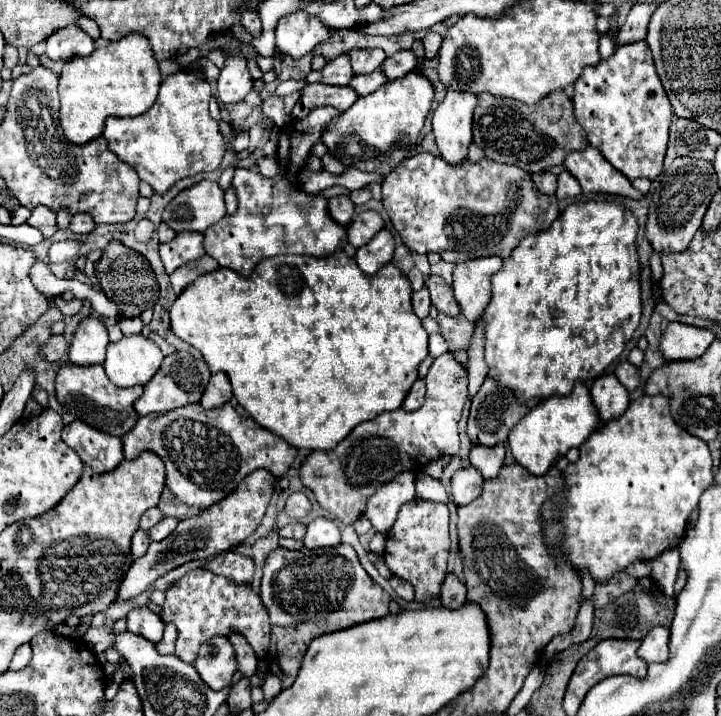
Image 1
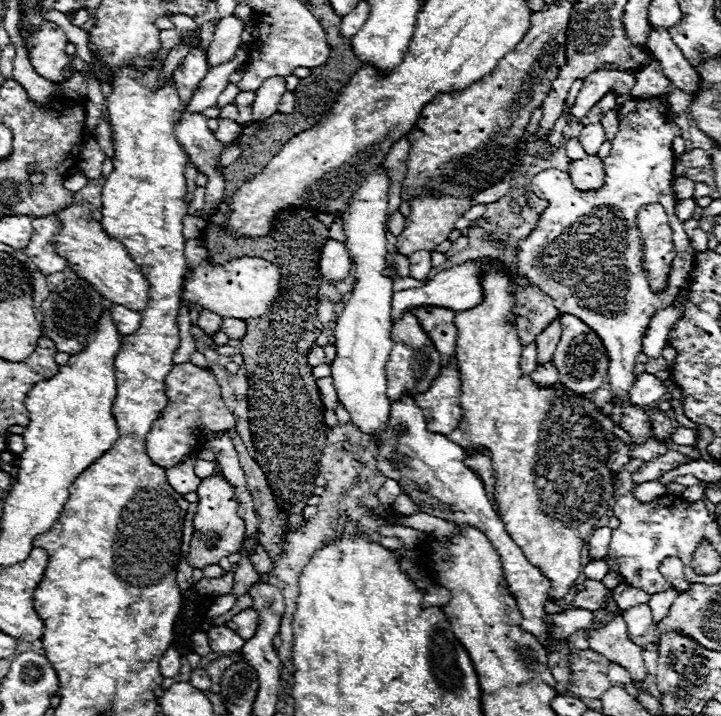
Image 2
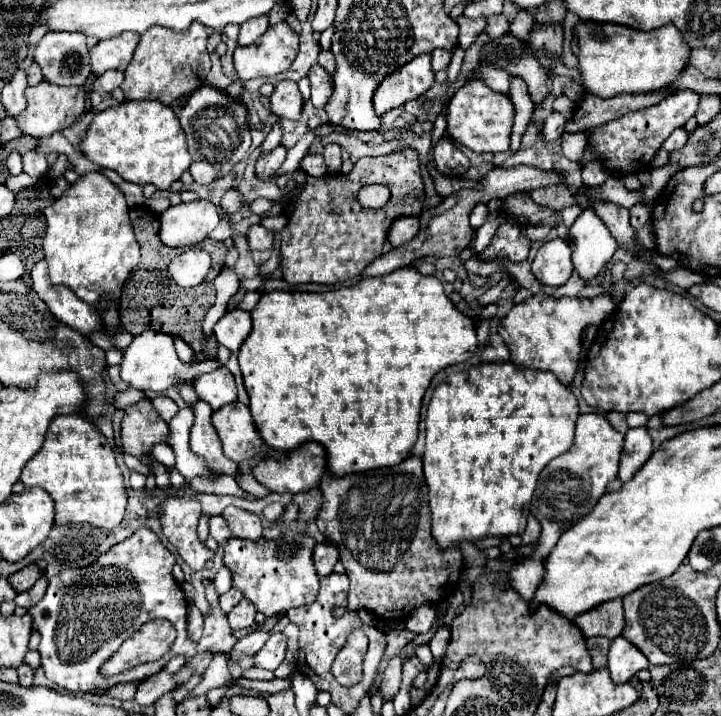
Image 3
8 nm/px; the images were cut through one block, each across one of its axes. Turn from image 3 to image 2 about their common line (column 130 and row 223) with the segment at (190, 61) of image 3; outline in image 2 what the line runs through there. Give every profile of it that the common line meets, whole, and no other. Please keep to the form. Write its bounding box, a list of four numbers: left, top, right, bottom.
[54,200,150,312]

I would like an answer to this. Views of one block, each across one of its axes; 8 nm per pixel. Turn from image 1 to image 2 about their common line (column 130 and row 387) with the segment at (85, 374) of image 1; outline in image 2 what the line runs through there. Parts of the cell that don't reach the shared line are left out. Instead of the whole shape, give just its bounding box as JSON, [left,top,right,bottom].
[386,312,440,400]

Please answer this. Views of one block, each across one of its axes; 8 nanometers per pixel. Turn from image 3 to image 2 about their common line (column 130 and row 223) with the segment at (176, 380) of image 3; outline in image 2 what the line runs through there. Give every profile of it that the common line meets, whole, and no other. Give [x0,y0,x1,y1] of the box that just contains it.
[332,164,394,434]

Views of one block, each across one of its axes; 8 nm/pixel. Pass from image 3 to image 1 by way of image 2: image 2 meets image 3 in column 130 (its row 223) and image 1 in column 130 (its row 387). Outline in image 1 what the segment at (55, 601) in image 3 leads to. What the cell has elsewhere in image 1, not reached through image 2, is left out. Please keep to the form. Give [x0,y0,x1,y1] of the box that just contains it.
[126,608,164,642]

